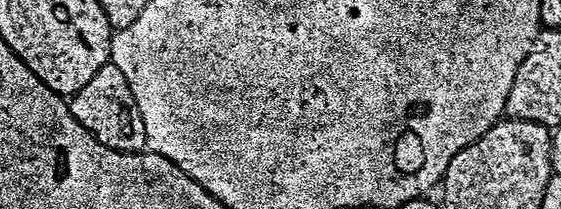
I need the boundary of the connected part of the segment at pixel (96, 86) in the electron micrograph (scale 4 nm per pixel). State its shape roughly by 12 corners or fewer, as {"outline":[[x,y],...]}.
{"outline":[[107,62],[70,96],[73,117],[114,151],[147,147],[125,73]]}

